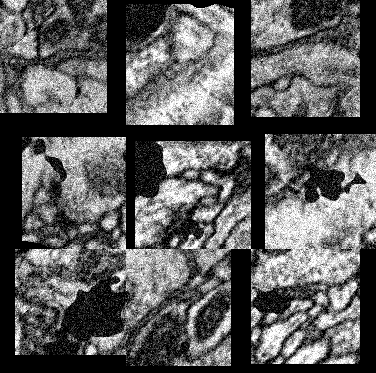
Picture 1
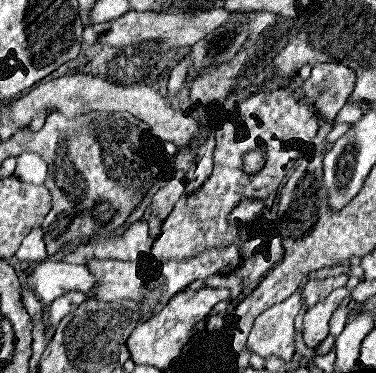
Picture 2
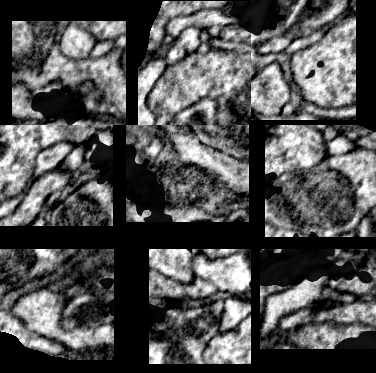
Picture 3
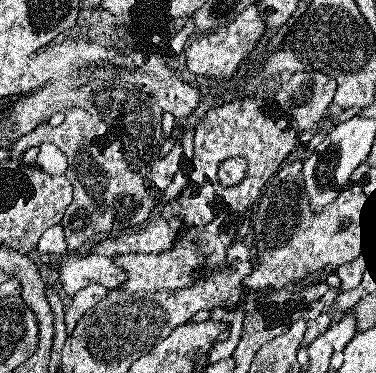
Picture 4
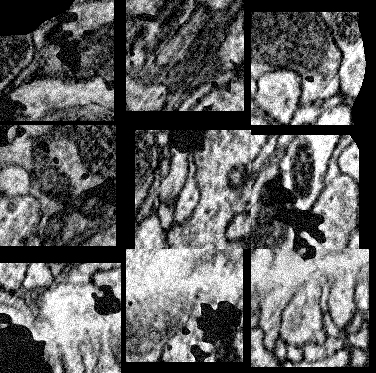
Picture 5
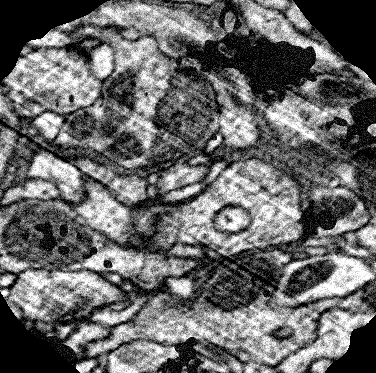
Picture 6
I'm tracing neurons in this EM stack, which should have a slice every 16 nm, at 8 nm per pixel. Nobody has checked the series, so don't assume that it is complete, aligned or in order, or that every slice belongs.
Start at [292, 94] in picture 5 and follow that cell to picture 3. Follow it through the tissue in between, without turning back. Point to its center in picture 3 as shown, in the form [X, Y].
[267, 91]

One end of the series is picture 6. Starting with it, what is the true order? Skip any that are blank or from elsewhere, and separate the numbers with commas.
6, 4, 1, 2, 5, 3

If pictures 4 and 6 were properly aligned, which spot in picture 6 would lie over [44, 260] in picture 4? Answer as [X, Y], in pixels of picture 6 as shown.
[30, 132]

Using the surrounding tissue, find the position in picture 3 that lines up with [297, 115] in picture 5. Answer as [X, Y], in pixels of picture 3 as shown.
[263, 64]

